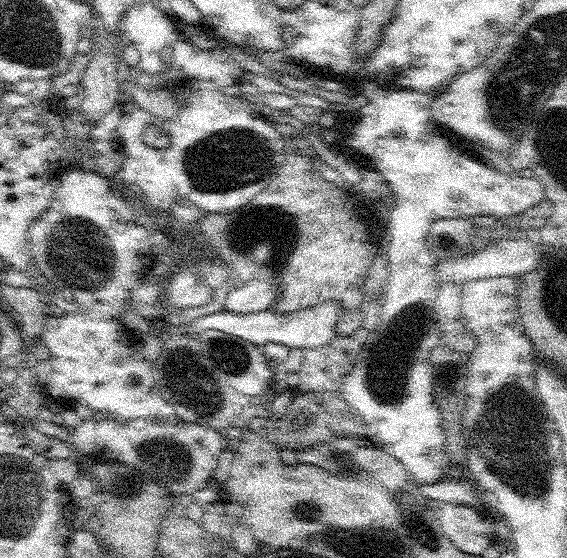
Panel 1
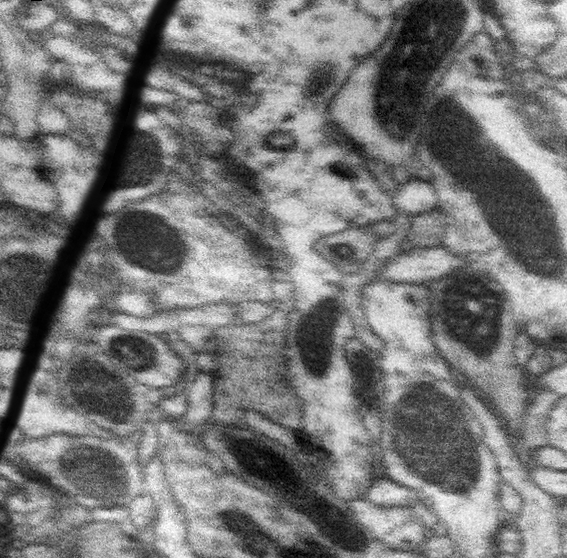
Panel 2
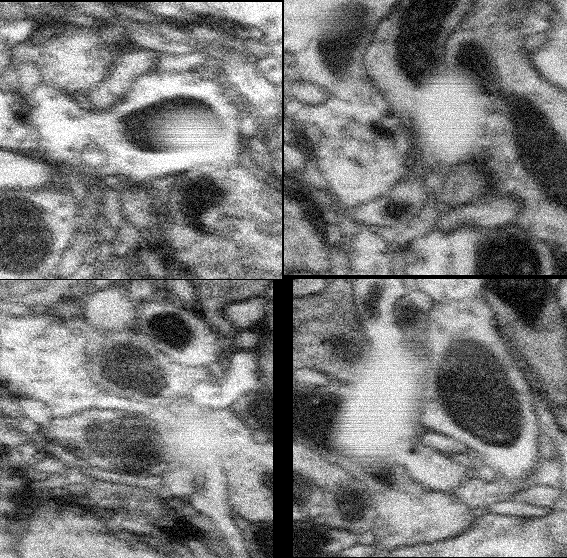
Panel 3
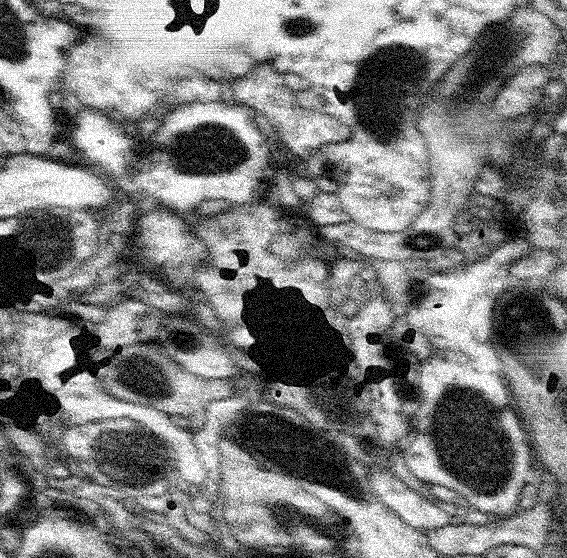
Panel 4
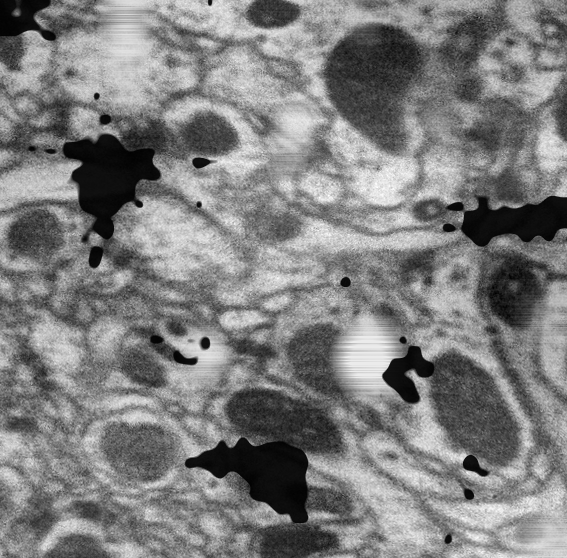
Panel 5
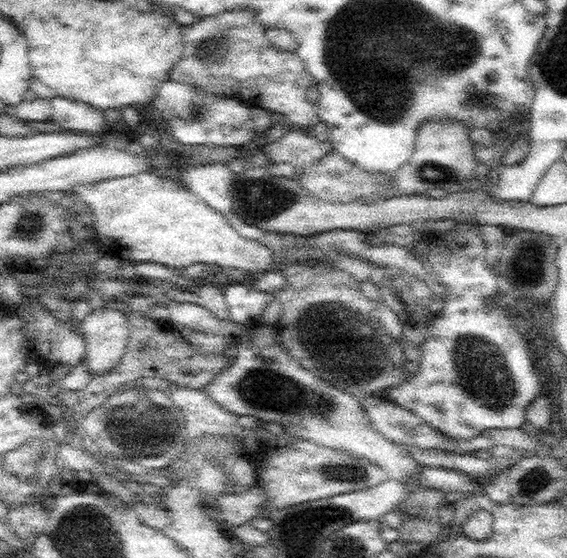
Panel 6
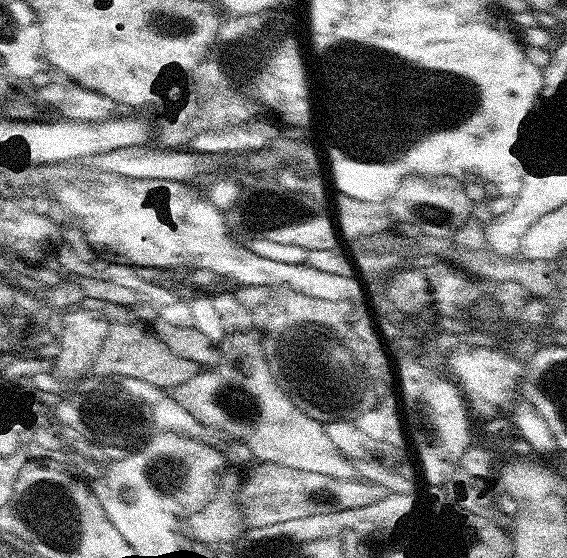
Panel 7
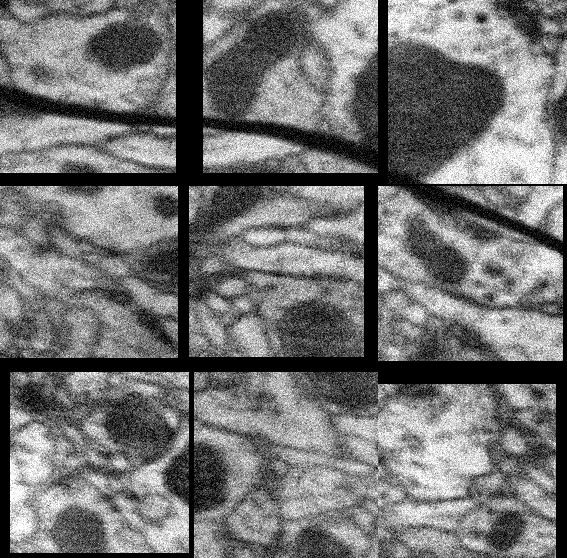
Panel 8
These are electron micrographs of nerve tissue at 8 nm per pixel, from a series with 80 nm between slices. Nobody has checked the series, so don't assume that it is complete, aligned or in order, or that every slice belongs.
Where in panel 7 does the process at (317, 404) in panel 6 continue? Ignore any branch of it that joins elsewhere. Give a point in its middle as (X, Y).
(243, 397)

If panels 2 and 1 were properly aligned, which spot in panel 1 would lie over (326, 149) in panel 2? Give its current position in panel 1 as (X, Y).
(437, 144)

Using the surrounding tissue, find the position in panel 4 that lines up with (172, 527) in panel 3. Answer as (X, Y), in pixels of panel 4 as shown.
(165, 549)

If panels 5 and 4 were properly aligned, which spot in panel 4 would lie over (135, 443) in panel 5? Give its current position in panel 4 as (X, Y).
(124, 449)

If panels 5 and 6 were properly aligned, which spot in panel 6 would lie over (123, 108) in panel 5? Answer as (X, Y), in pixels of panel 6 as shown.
(109, 95)

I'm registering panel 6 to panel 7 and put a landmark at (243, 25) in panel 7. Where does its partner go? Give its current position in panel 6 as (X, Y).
(208, 17)

